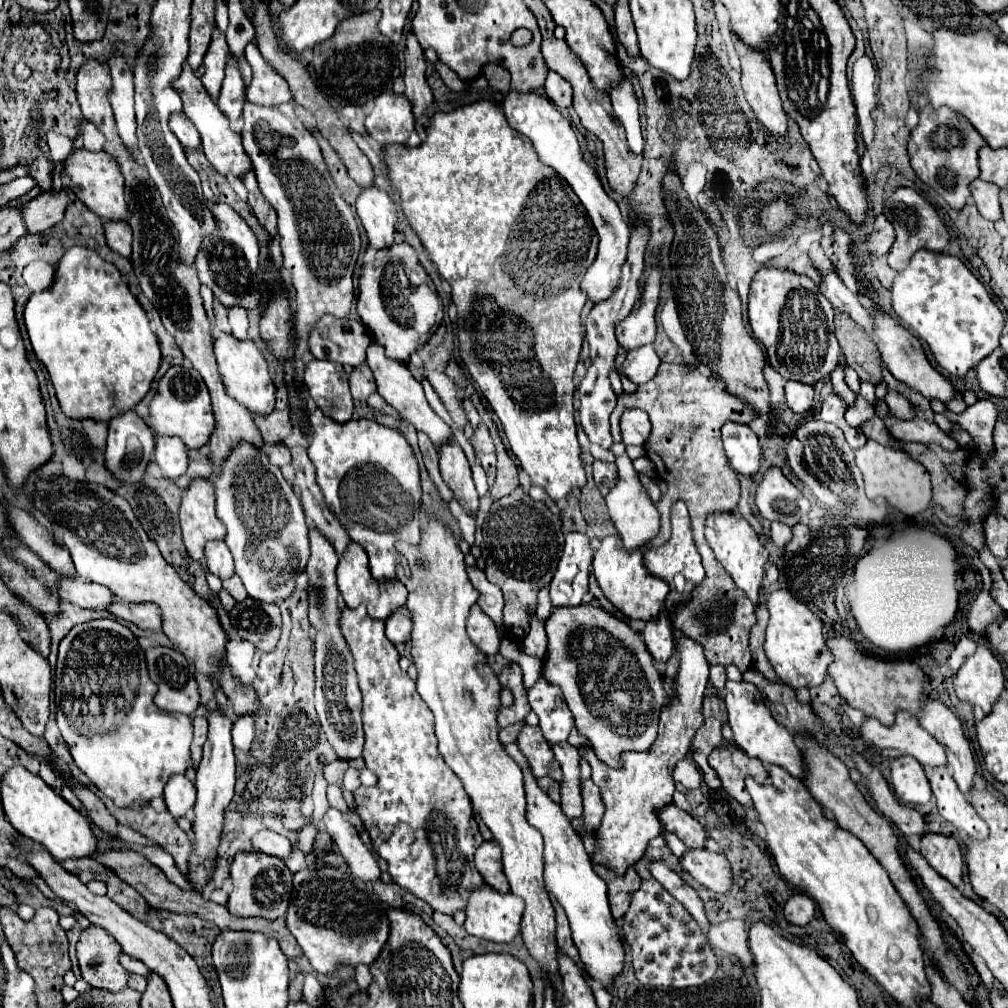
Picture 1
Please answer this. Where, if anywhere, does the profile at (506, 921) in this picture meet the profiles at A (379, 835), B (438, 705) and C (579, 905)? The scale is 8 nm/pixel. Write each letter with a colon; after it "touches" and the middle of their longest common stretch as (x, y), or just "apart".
A: touches (471, 893)
B: touches (523, 909)
C: apart

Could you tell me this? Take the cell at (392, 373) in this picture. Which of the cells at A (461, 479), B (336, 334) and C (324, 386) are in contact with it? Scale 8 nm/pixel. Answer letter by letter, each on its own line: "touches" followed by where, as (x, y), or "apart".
A: touches (445, 443)
B: touches (366, 351)
C: apart

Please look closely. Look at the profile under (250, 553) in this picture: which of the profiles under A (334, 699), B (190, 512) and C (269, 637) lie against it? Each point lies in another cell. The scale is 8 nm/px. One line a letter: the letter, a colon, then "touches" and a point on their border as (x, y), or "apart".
A: touches (310, 551)
B: touches (215, 511)
C: touches (262, 600)

